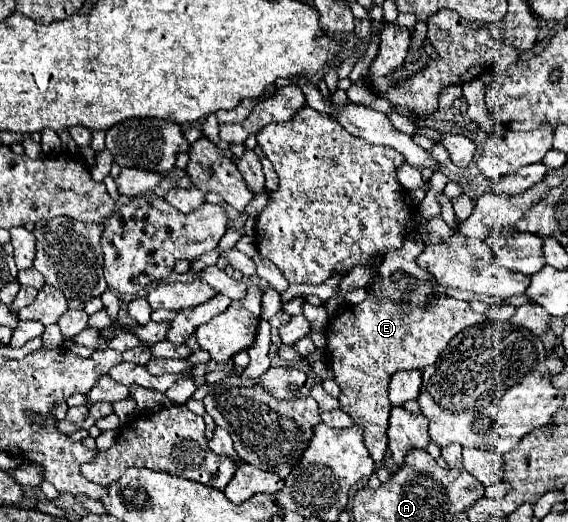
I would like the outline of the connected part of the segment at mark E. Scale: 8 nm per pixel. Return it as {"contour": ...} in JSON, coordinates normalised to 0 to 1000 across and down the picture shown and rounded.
{"contour":[[[657,561],[629,580],[607,584],[597,603],[579,619],[576,646],[576,688],[590,715],[590,730],[600,741],[597,772],[600,784],[639,818],[643,856],[650,860],[664,895],[674,895],[681,864],[681,807],[688,768],[681,761],[681,738],[695,711],[706,707],[745,707],[773,688],[773,676],[787,657],[829,623],[843,623],[857,603],[840,600],[822,577],[798,569],[759,569],[748,588],[727,588],[720,577],[664,573]]]}

